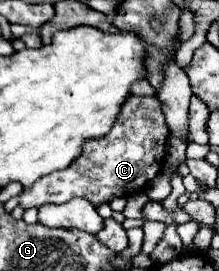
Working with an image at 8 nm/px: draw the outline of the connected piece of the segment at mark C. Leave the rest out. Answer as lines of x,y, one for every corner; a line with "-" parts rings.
129,95
121,109
119,121
113,125
109,135
87,141
81,157
77,157
77,161
73,161
67,169
41,177
29,191
23,189
19,203
27,209
41,207
43,203
67,203
73,197
83,197
93,205
99,205
133,191
141,191
161,171
167,151
167,137
169,129
161,113
161,101
157,97

